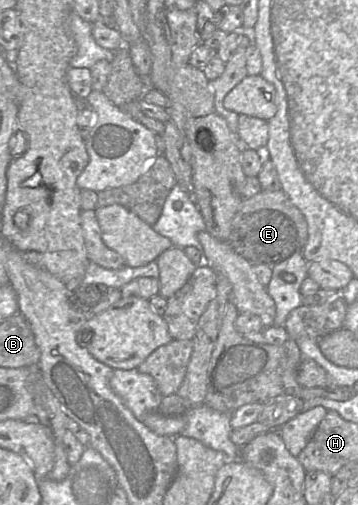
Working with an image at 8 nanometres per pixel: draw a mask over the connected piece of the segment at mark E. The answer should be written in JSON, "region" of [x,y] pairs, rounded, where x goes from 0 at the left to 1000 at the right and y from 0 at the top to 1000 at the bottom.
{"region":[[[726,416],[656,428],[634,481],[648,493],[707,523],[746,523],[757,529],[846,497],[824,448],[807,430],[774,416]]]}

